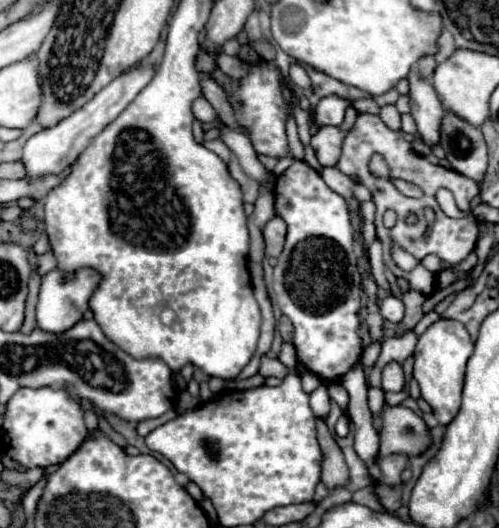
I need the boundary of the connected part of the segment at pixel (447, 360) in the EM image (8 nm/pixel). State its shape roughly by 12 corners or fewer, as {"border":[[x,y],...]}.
{"border":[[440,319],[420,335],[414,377],[440,425],[462,399],[474,343]]}

